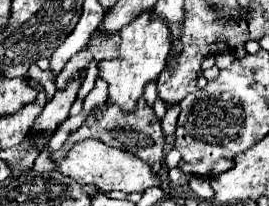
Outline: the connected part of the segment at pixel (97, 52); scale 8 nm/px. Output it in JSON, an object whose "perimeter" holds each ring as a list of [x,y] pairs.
{"perimeter":[[[101,25],[97,27],[97,31],[93,33],[89,45],[83,51],[89,51],[91,59],[101,61],[101,59],[113,59],[119,55],[119,43],[121,37],[117,35],[101,35]]]}

